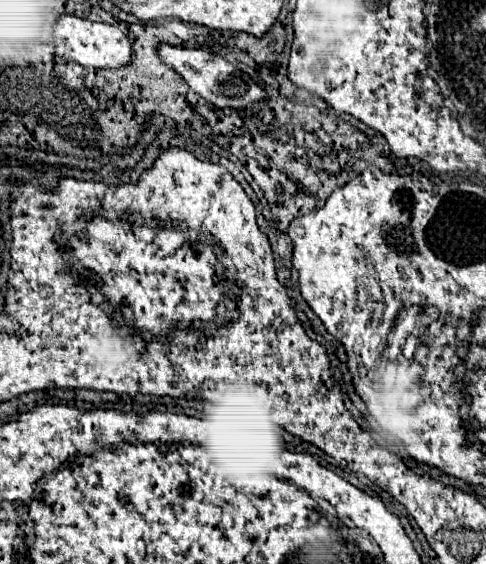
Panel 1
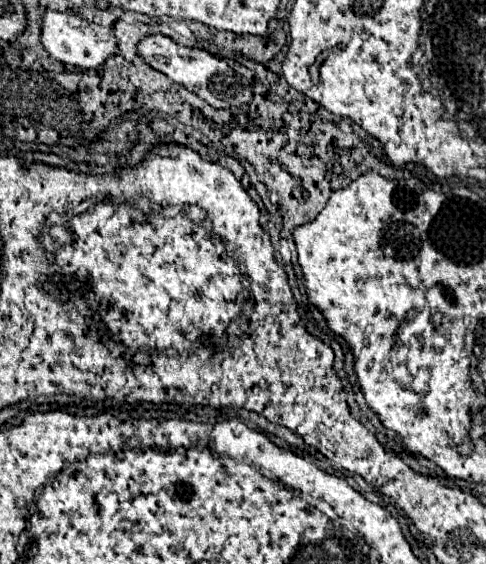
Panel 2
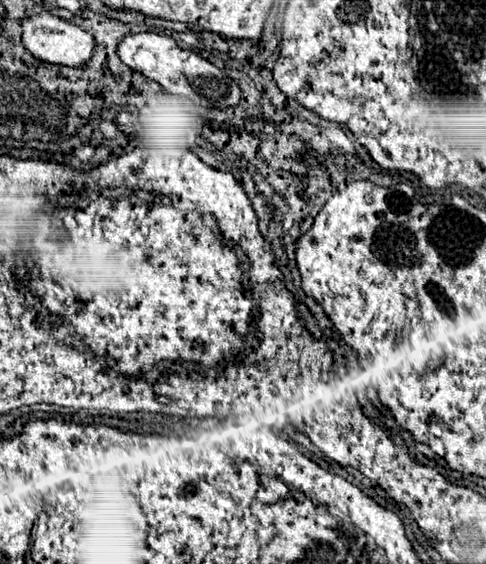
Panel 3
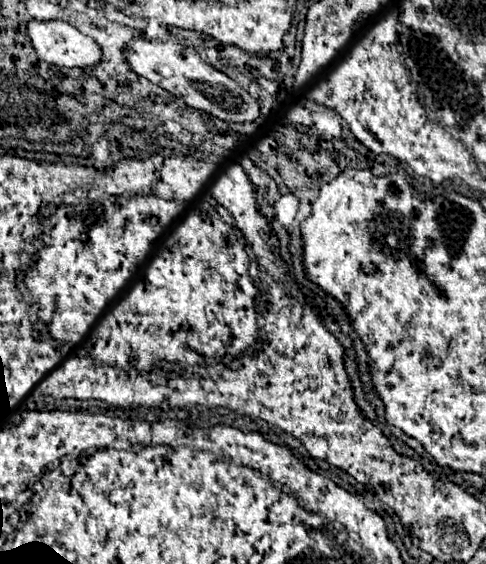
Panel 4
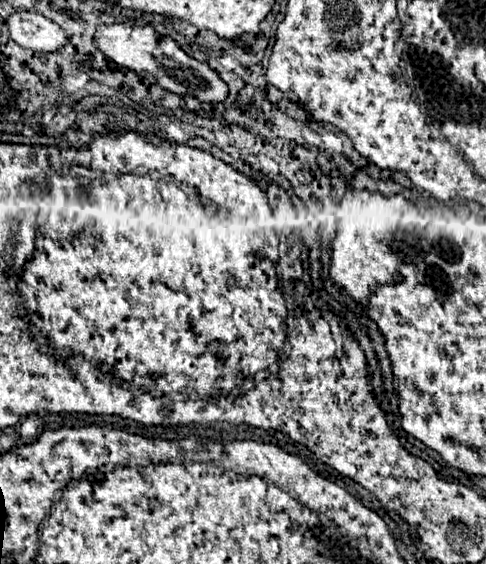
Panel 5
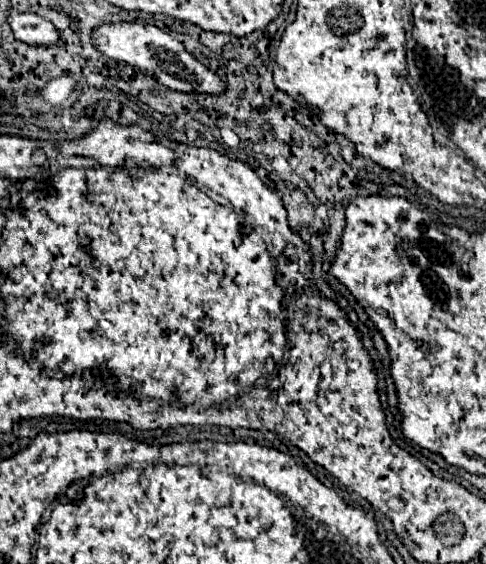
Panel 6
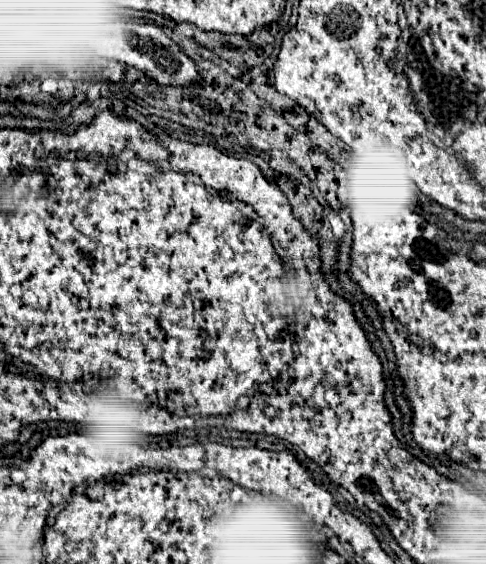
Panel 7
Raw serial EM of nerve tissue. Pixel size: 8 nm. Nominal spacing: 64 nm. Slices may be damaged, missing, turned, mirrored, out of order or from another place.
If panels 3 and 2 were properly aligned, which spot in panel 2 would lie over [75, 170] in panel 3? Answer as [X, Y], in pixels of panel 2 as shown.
[82, 167]

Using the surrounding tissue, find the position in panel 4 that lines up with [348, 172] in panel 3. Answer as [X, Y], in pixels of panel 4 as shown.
[340, 154]

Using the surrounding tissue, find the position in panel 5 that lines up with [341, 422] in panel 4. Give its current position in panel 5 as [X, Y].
[352, 427]

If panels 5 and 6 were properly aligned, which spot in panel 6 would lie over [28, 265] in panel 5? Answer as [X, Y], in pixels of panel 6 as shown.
[21, 265]

